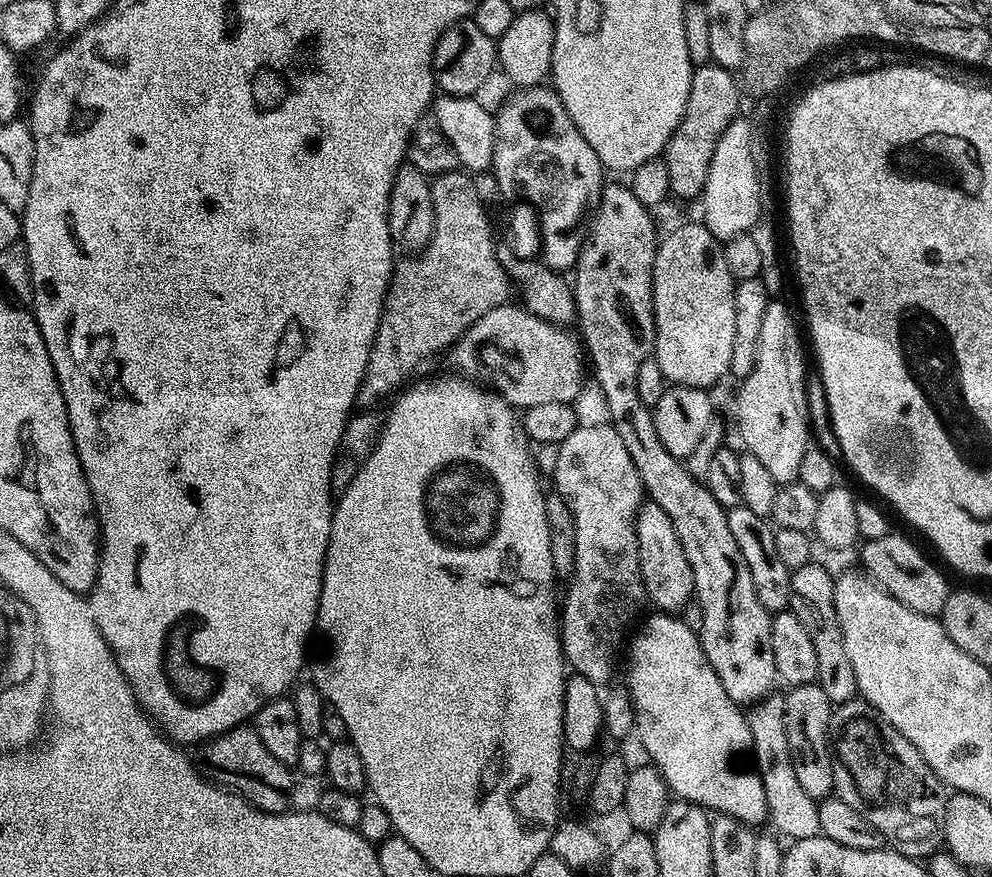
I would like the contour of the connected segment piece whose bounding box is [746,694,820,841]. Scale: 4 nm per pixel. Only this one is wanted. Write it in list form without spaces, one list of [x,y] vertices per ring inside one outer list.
[[[773,694],[767,700],[758,700],[747,709],[746,715],[752,735],[751,755],[756,756],[754,768],[759,772],[762,786],[766,790],[768,820],[770,824],[773,824],[771,827],[781,837],[788,836],[789,841],[820,835],[820,823],[818,822],[820,805],[817,801],[810,799],[806,790],[802,790],[798,778],[794,775],[794,762],[790,758],[790,742],[786,738],[784,696]]]

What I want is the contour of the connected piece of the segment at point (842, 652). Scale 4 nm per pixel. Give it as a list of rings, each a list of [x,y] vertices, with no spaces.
[[[813,562],[795,569],[792,572],[790,590],[792,603],[790,610],[806,626],[806,634],[810,634],[810,643],[816,651],[818,674],[816,683],[830,698],[833,706],[845,704],[847,700],[857,699],[858,678],[854,678],[854,662],[846,655],[846,642],[842,638],[842,626],[838,622],[838,610],[834,606],[834,590],[836,581],[833,573],[828,573],[819,562]]]

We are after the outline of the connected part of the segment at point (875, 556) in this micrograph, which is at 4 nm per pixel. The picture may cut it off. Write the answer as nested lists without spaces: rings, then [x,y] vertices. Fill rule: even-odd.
[[[889,534],[882,538],[864,540],[859,552],[860,560],[864,563],[863,571],[895,600],[902,602],[902,606],[918,614],[939,617],[942,606],[946,606],[950,585],[947,578],[920,553],[918,545],[911,544],[904,536]]]

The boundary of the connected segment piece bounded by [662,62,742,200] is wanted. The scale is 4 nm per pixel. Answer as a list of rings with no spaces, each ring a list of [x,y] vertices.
[[[711,62],[701,64],[691,73],[688,81],[688,97],[686,98],[686,110],[680,116],[678,126],[670,134],[670,138],[664,142],[662,159],[666,162],[666,170],[670,177],[670,193],[680,200],[692,200],[703,197],[706,178],[710,174],[710,161],[714,158],[714,149],[718,146],[718,138],[730,126],[730,122],[737,119],[740,108],[740,96],[742,88],[731,71],[726,68],[719,68]]]

